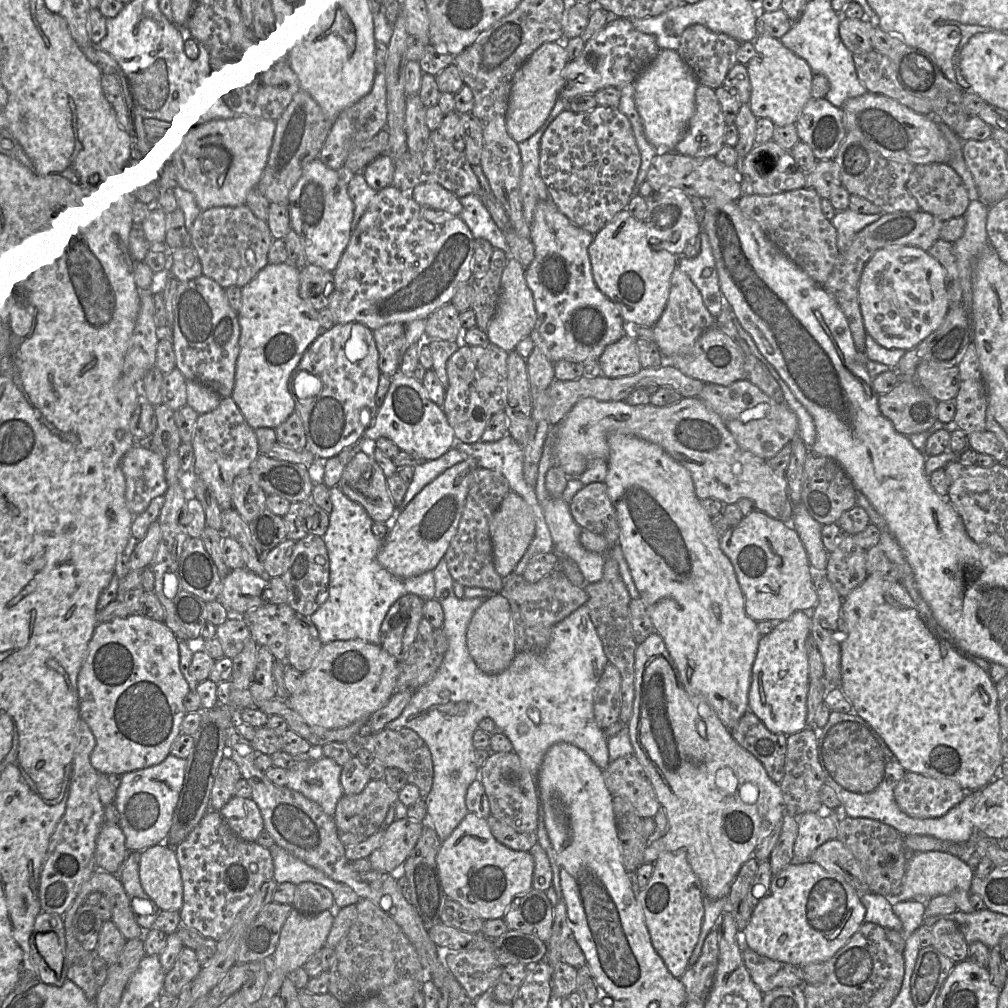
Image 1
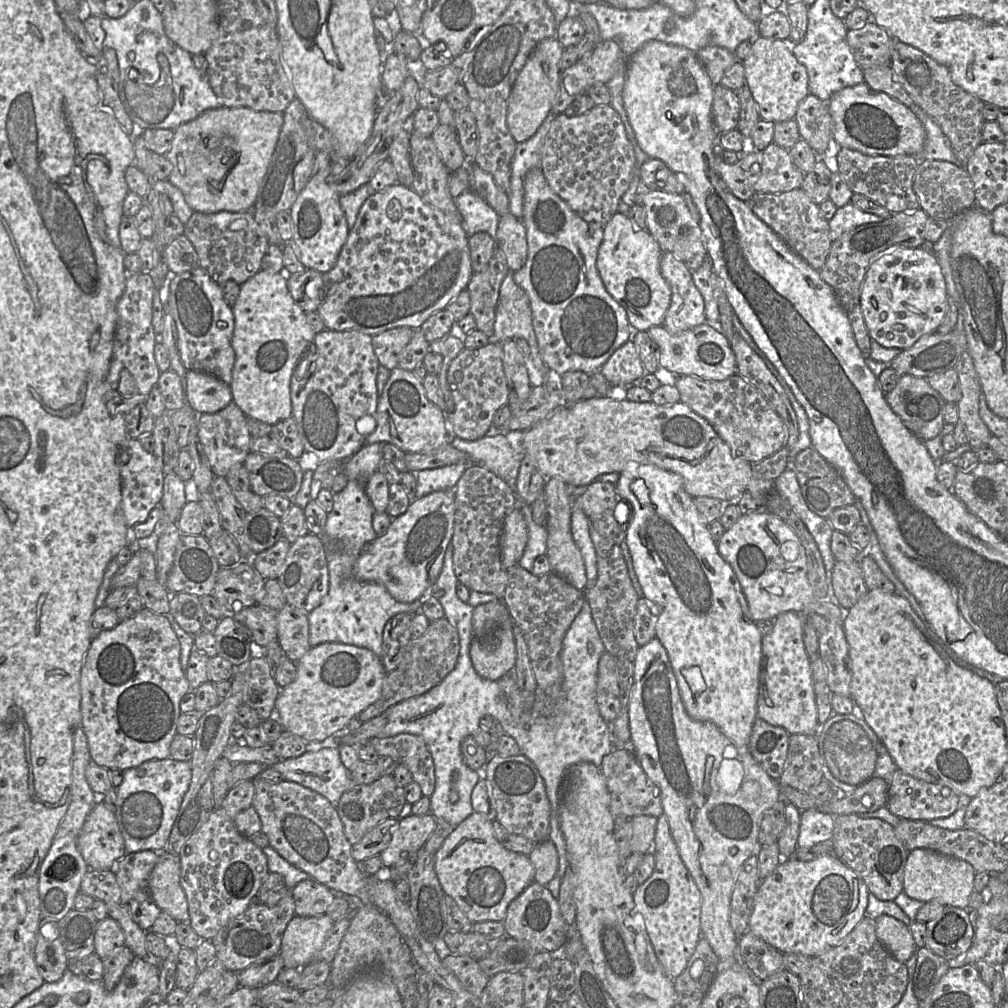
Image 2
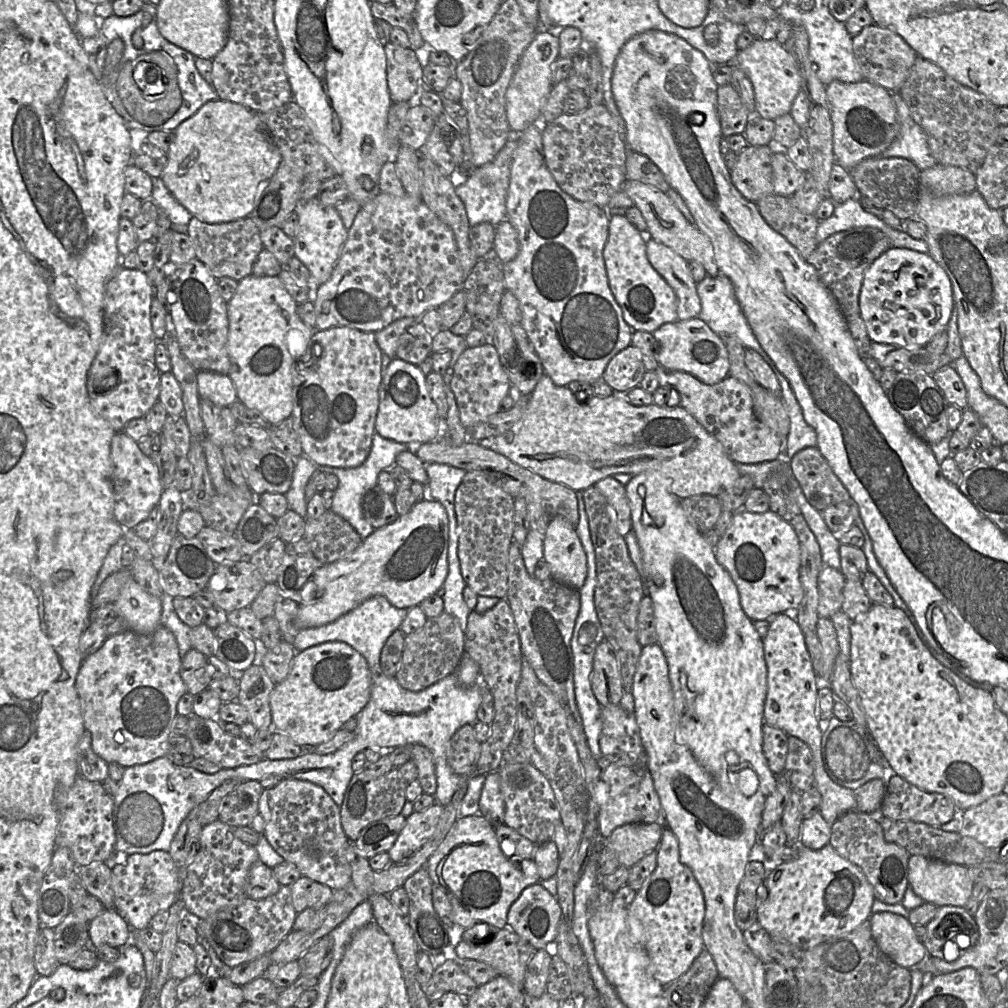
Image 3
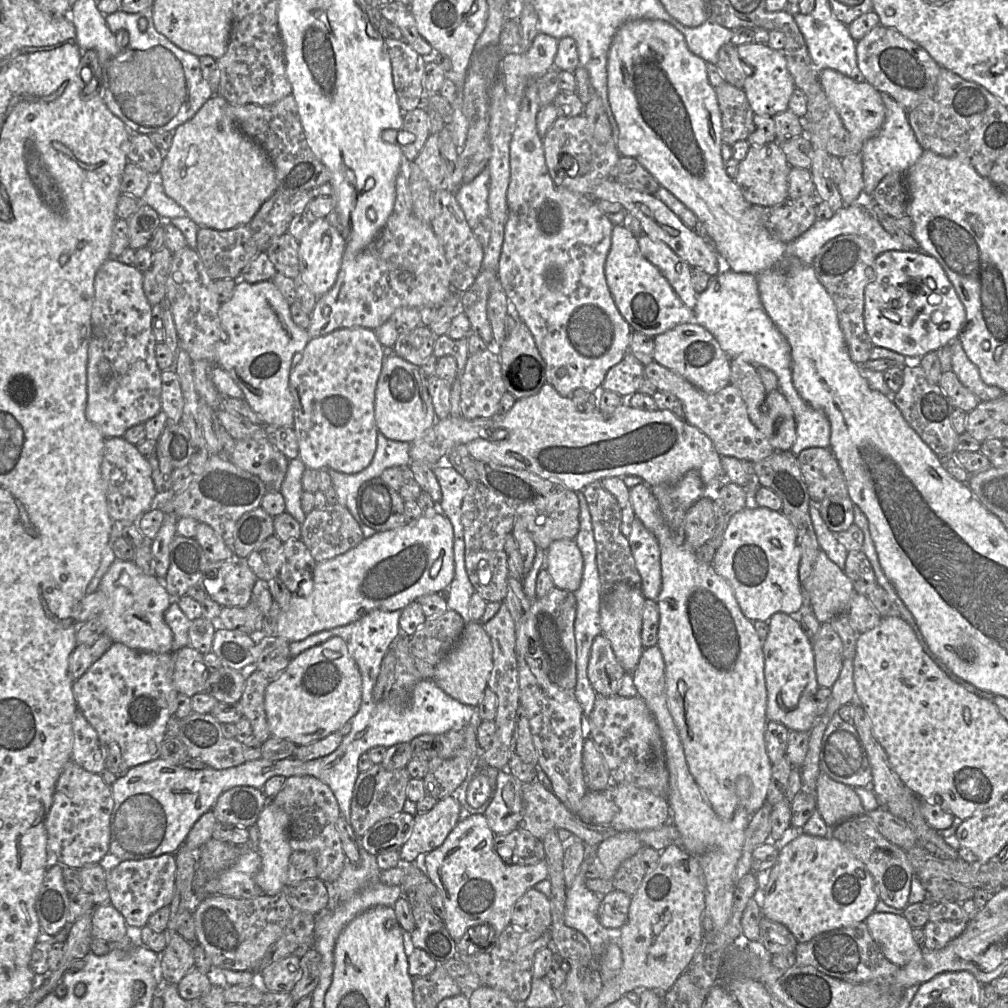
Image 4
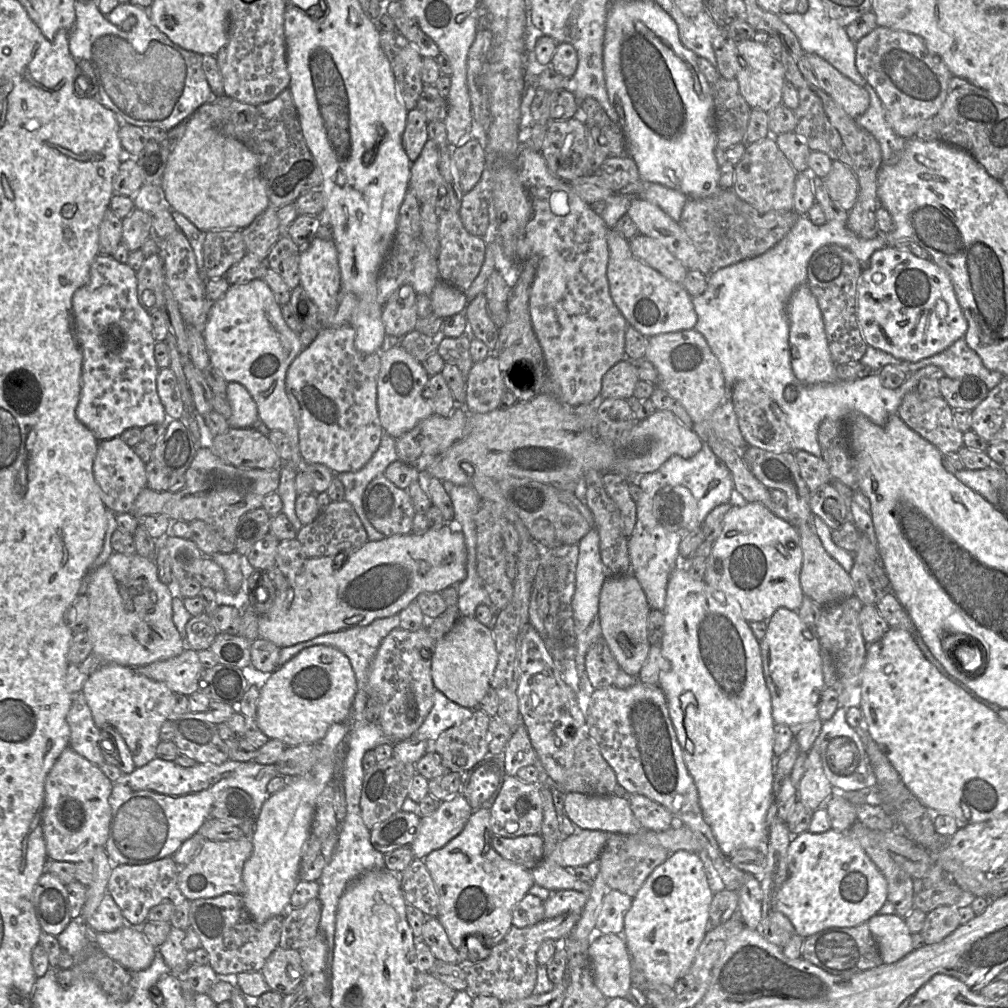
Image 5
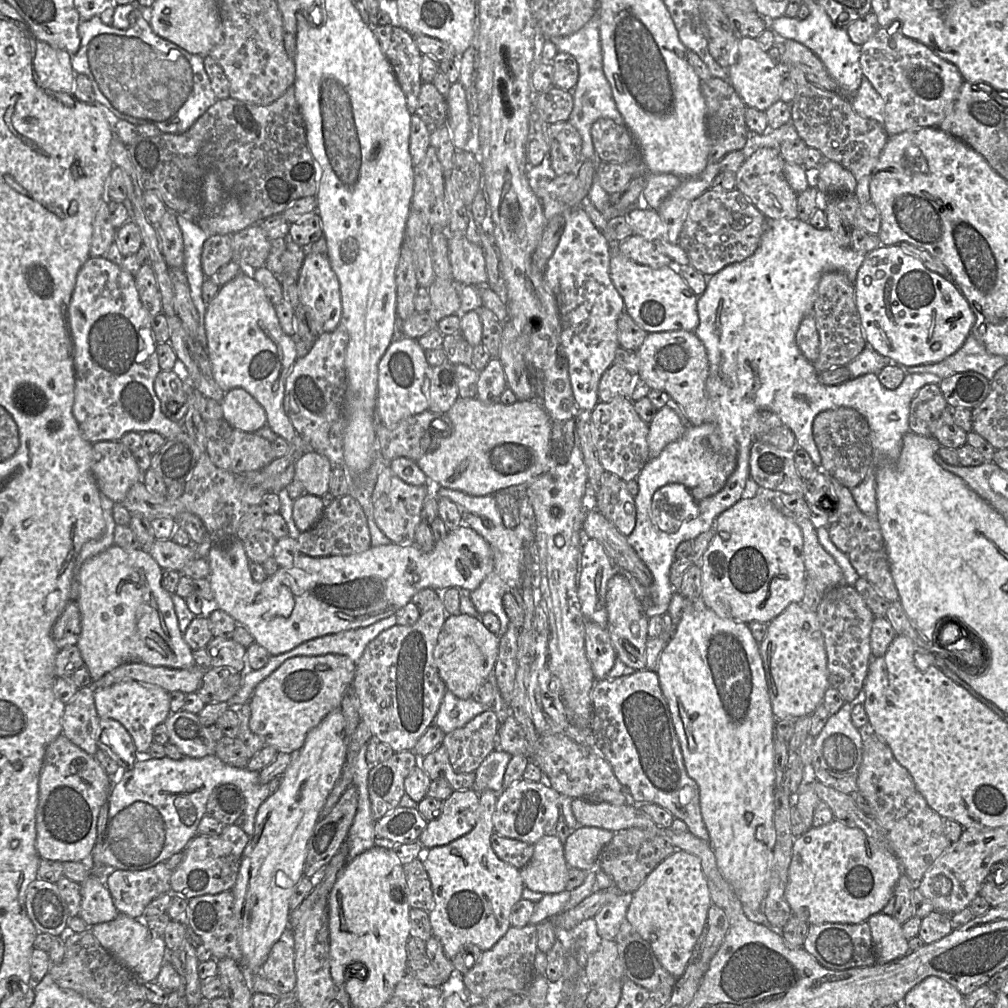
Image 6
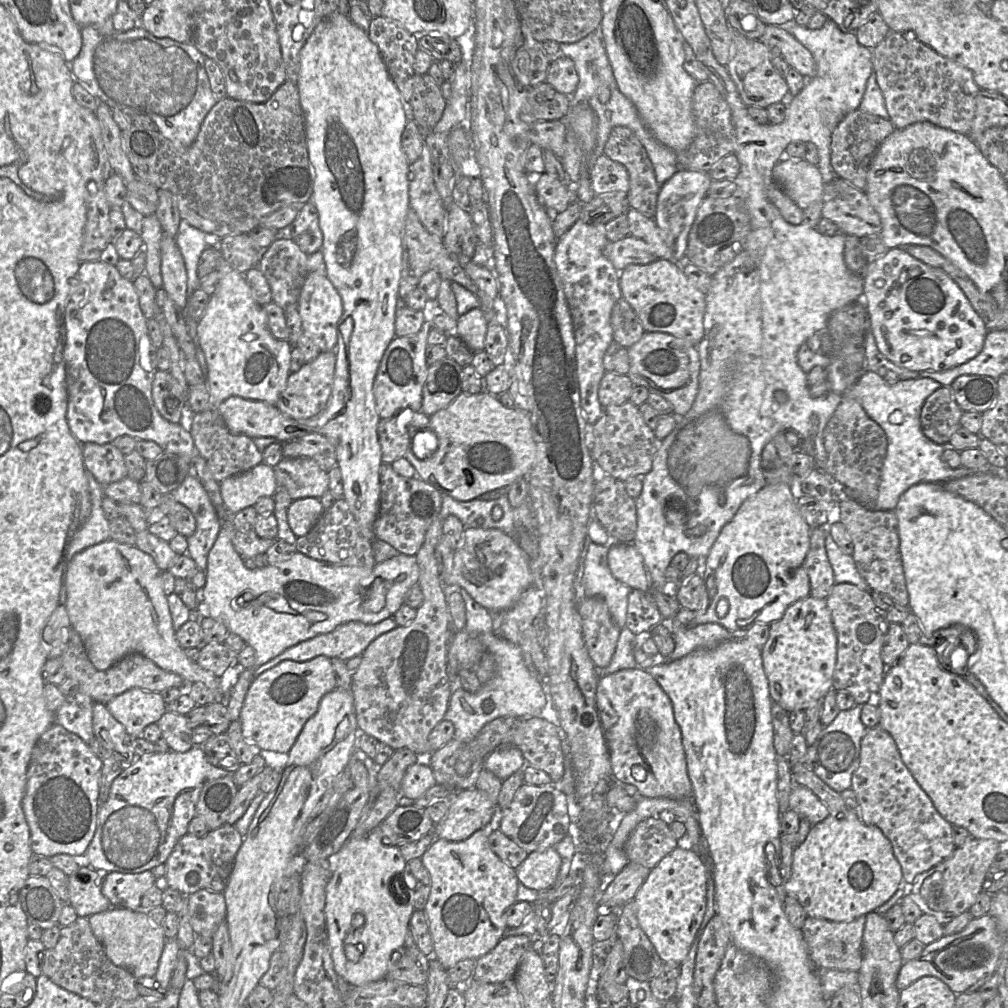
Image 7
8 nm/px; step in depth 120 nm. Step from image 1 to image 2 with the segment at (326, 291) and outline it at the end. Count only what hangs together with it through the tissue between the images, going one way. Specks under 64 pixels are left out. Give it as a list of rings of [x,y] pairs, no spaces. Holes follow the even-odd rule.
[[[305,269],[301,273],[287,275],[287,287],[294,301],[305,311],[318,309],[323,300],[323,274]]]

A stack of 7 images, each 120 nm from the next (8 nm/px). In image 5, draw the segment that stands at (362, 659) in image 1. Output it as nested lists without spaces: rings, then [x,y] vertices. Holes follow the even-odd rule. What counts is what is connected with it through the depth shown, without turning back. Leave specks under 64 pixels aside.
[[[315,645],[301,650],[284,665],[279,666],[263,682],[257,703],[257,724],[260,730],[269,738],[283,742],[286,746],[298,746],[303,744],[318,743],[327,733],[329,727],[334,723],[343,723],[351,714],[352,705],[357,692],[357,680],[348,657],[340,650],[327,645]]]

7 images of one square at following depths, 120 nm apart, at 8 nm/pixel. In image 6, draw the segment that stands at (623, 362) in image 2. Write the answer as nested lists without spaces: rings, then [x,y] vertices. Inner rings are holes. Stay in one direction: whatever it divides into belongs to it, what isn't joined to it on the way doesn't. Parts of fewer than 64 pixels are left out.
[[[613,363],[602,374],[598,386],[599,400],[609,402],[617,397],[630,398],[633,382],[638,375],[632,375],[621,365]]]

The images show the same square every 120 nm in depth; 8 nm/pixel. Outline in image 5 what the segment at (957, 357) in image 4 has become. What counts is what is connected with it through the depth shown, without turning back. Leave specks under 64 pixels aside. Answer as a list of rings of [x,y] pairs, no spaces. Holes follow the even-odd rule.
[[[964,338],[958,339],[938,354],[905,364],[905,371],[912,373],[929,365],[941,368],[945,376],[950,378],[976,376],[986,384],[989,390],[993,389],[1004,376],[997,371],[987,369],[979,355],[967,345]]]

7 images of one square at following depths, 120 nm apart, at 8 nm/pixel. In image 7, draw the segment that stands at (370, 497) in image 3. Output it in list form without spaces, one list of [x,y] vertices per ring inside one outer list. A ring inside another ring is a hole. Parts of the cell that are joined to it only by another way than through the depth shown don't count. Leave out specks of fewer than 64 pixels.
[[[381,463],[380,475],[380,505],[377,518],[373,525],[376,538],[389,543],[399,553],[416,556],[425,542],[425,534],[429,526],[436,519],[440,519],[442,494],[431,484],[416,477],[404,477],[394,471],[391,464]]]

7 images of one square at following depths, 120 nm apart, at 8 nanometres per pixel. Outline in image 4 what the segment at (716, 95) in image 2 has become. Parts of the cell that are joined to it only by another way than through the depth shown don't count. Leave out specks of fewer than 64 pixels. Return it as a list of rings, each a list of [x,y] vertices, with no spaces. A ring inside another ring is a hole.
[[[724,82],[715,88],[722,119],[722,140],[733,145],[755,130],[752,110],[742,88]]]

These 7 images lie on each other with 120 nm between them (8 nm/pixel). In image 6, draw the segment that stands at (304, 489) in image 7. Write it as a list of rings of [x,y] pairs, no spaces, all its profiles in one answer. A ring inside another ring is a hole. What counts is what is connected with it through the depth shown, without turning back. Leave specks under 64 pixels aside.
[[[307,451],[294,463],[294,480],[300,482],[305,493],[321,497],[329,491],[332,464],[327,457]]]

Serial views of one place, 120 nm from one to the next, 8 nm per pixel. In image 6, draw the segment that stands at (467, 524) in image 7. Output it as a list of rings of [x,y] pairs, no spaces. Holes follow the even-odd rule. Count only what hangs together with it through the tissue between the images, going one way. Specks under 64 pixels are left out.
[[[437,487],[438,497],[447,497],[454,502],[462,513],[472,513],[489,521],[499,521],[502,518],[494,495],[474,496],[445,487]]]

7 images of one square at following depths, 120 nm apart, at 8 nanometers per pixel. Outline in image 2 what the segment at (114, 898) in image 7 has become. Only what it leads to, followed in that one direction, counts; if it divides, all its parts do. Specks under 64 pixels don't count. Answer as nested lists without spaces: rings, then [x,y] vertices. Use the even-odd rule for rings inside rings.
[[[152,850],[127,853],[113,870],[125,894],[134,921],[144,931],[151,929],[162,910],[151,897],[148,882],[159,852]]]

